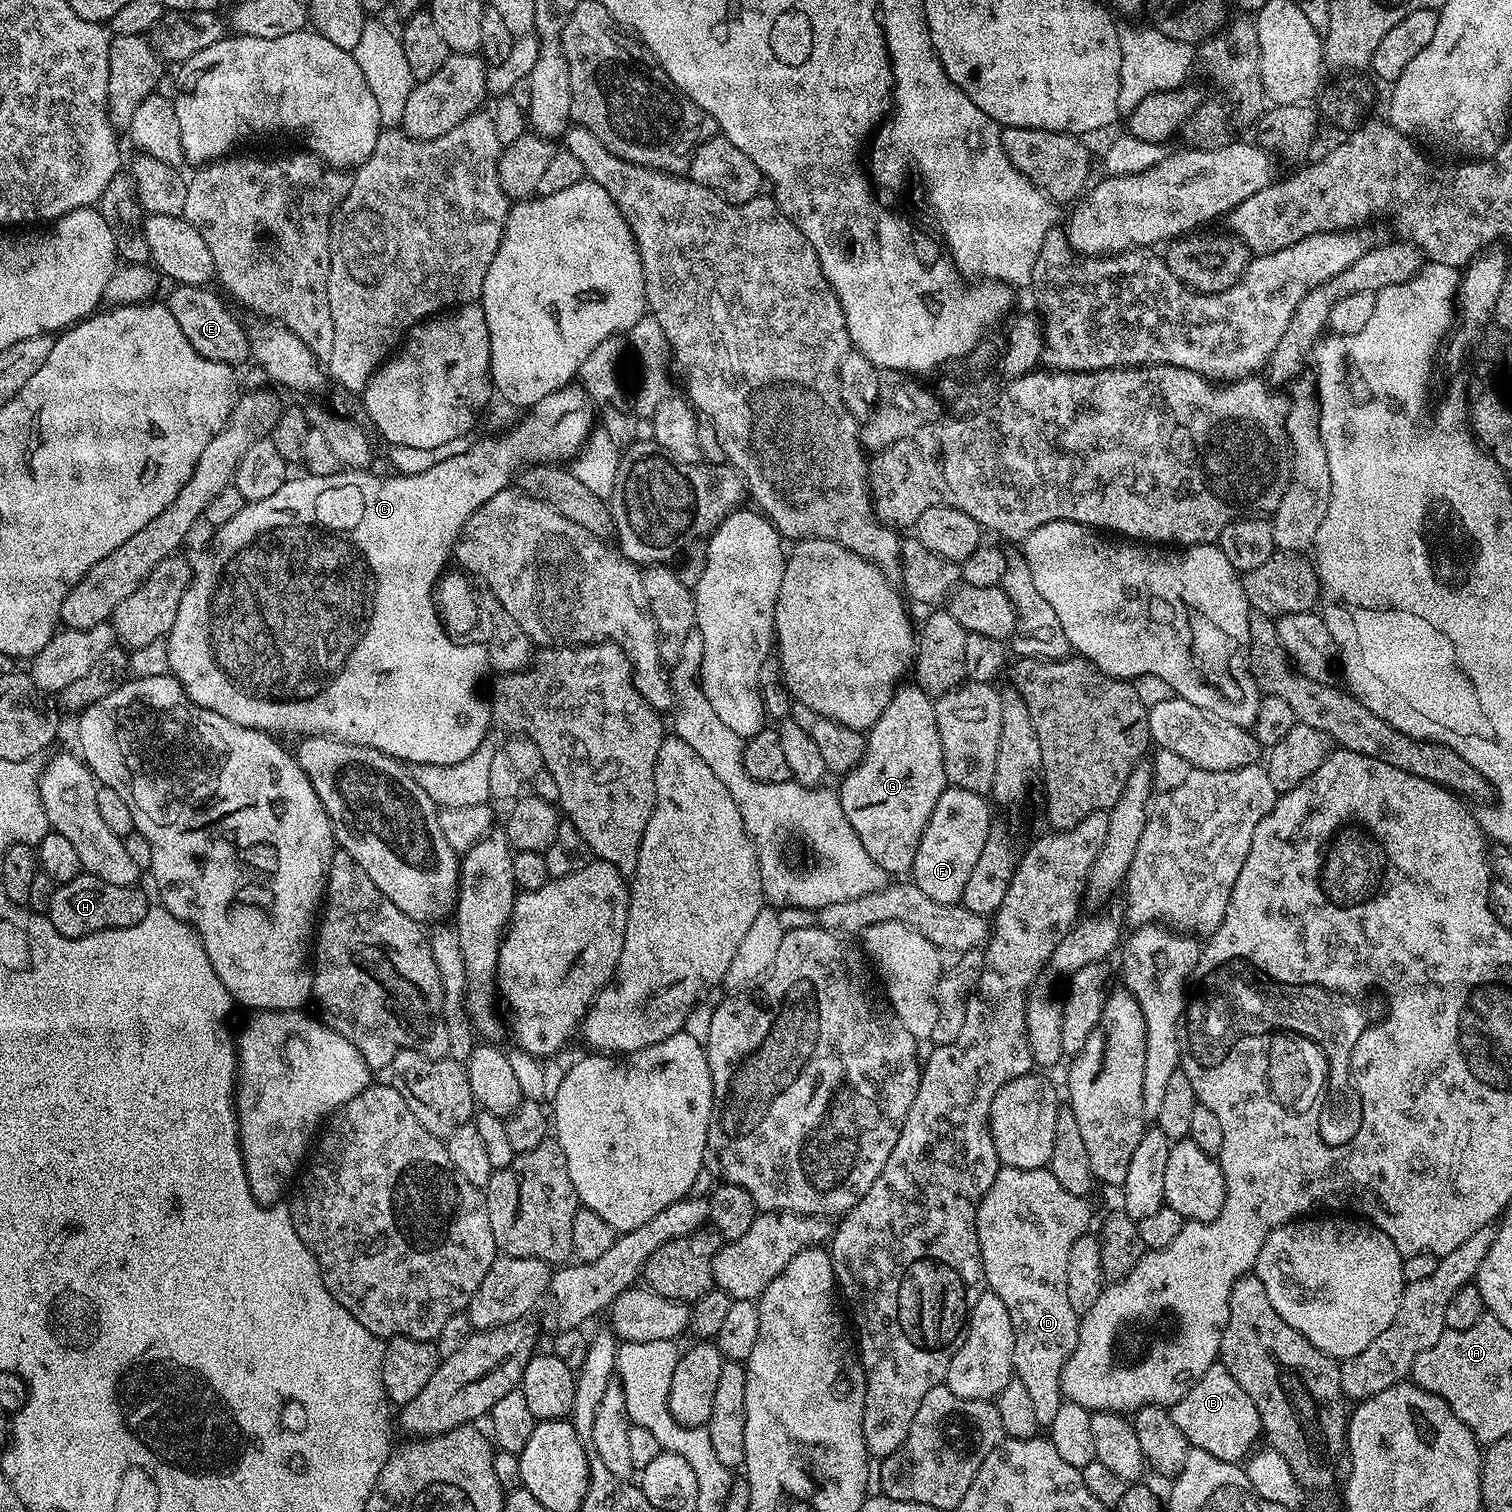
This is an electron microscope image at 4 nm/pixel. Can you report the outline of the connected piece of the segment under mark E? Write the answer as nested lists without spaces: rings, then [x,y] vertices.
[[[176,284],[173,292],[166,297],[170,314],[178,321],[178,330],[186,334],[186,342],[202,354],[202,358],[210,358],[214,362],[241,366],[250,360],[250,336],[236,316],[215,296],[208,286],[198,284]]]

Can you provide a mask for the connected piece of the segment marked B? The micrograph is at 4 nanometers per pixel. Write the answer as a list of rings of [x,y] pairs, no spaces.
[[[1219,1362],[1212,1364],[1185,1396],[1171,1405],[1170,1415],[1191,1447],[1206,1450],[1206,1454],[1214,1454],[1222,1462],[1240,1464],[1257,1447],[1256,1439],[1259,1441],[1262,1436],[1258,1410],[1250,1394],[1234,1382],[1234,1374]]]

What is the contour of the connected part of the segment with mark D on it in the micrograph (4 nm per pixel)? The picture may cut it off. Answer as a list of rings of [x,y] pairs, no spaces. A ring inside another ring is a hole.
[[[1002,1166],[976,1211],[982,1280],[987,1291],[998,1294],[998,1298],[1006,1302],[1006,1310],[1010,1310],[1010,1322],[1014,1326],[1012,1370],[1015,1379],[1026,1386],[1041,1426],[1054,1422],[1058,1406],[1065,1401],[1062,1370],[1070,1354],[1074,1354],[1074,1346],[1078,1346],[1080,1316],[1070,1306],[1070,1298],[1066,1298],[1066,1261],[1070,1259],[1070,1246],[1089,1231],[1092,1208],[1088,1202],[1083,1196],[1062,1190],[1058,1178],[1047,1168],[1018,1170]]]

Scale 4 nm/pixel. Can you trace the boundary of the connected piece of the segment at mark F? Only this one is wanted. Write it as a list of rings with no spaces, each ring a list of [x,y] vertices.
[[[951,786],[944,789],[942,798],[938,798],[938,806],[934,806],[934,814],[930,814],[926,830],[922,830],[910,869],[911,883],[916,884],[922,894],[934,898],[934,902],[960,903],[962,890],[966,890],[966,882],[990,834],[988,823],[992,820],[992,812],[987,803],[989,801],[983,796]]]

